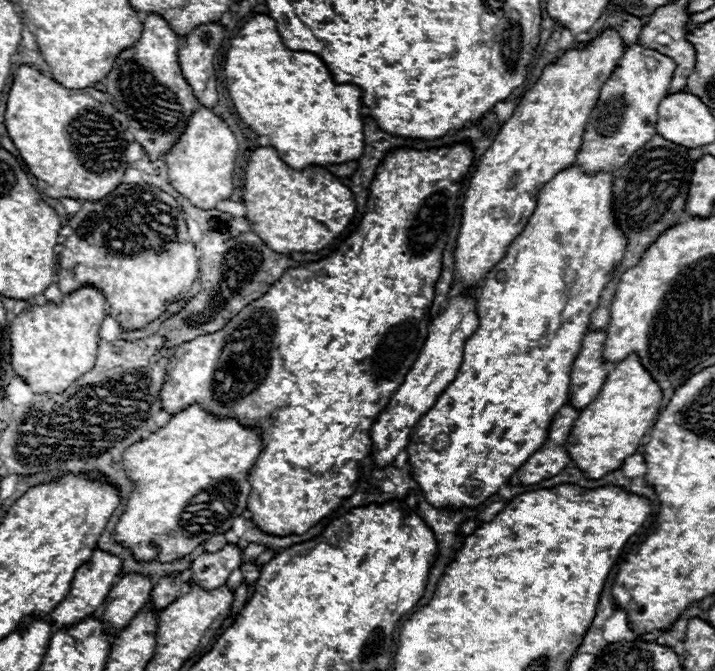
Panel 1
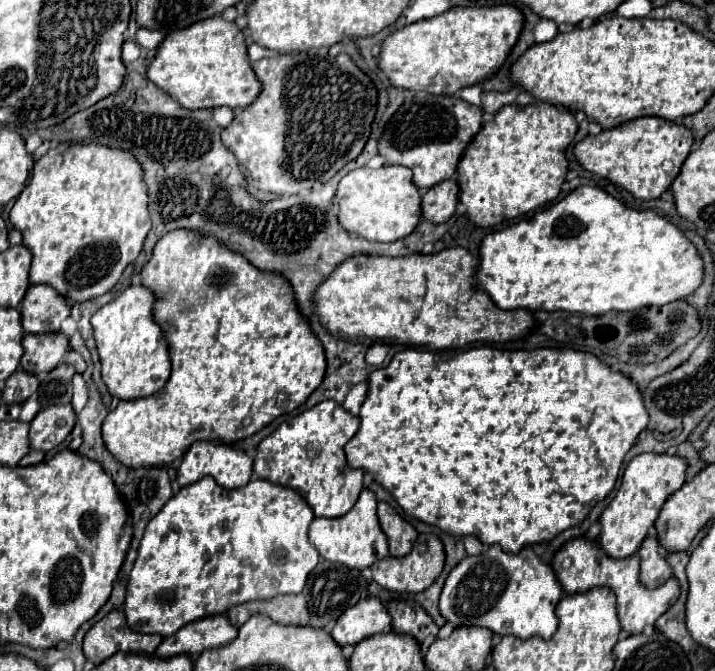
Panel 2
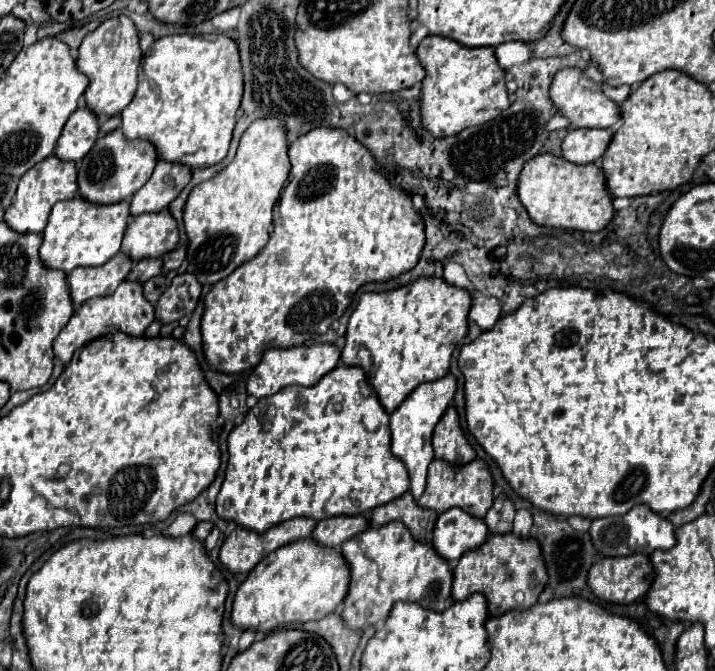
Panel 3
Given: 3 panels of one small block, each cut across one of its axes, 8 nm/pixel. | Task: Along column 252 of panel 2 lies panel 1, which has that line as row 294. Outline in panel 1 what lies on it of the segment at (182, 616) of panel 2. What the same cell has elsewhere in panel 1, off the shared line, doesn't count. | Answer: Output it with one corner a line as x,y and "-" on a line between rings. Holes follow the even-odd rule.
578,166
556,174
540,190
538,206
508,254
486,276
476,300
478,328
464,344
460,370
452,384
440,394
420,426
412,430
406,446
412,478
434,508
476,508
500,490
502,484
524,464
546,440
554,414
568,400
570,368
588,332
592,310
600,292
612,278
626,246
624,234
612,218
612,176
586,176

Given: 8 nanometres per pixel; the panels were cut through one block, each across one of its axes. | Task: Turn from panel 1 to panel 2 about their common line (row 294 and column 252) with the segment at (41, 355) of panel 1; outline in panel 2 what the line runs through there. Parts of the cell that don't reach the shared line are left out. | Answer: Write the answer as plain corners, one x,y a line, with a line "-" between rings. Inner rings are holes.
222,16
206,18
184,30
168,34
148,66
148,78
188,110
218,106
240,110
250,106
262,90
262,84
252,70
242,30
236,22
228,22

